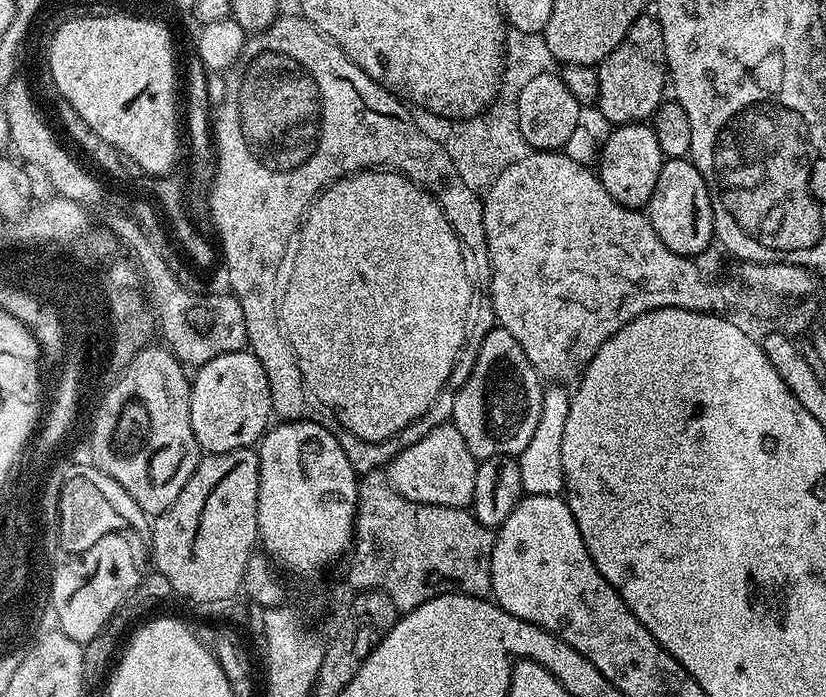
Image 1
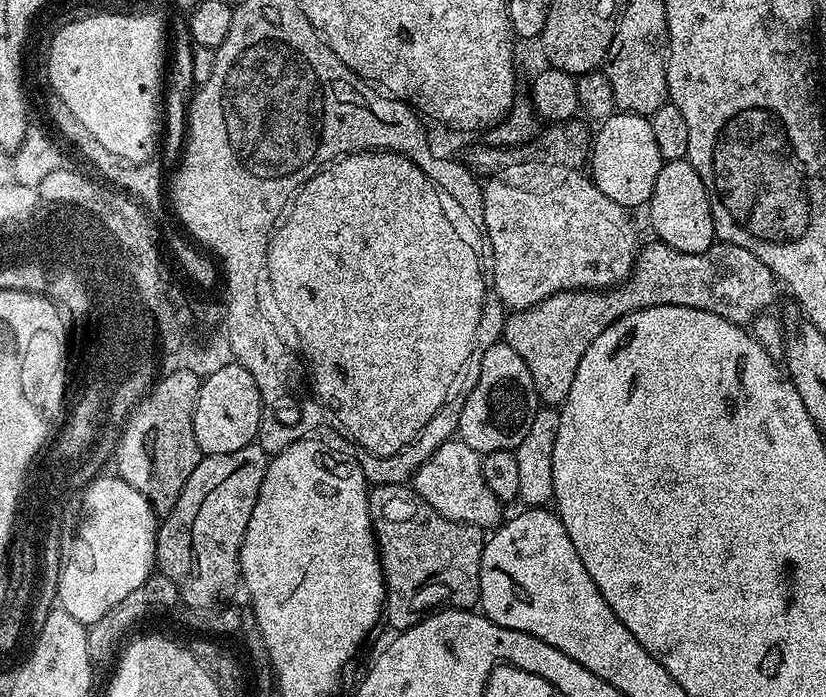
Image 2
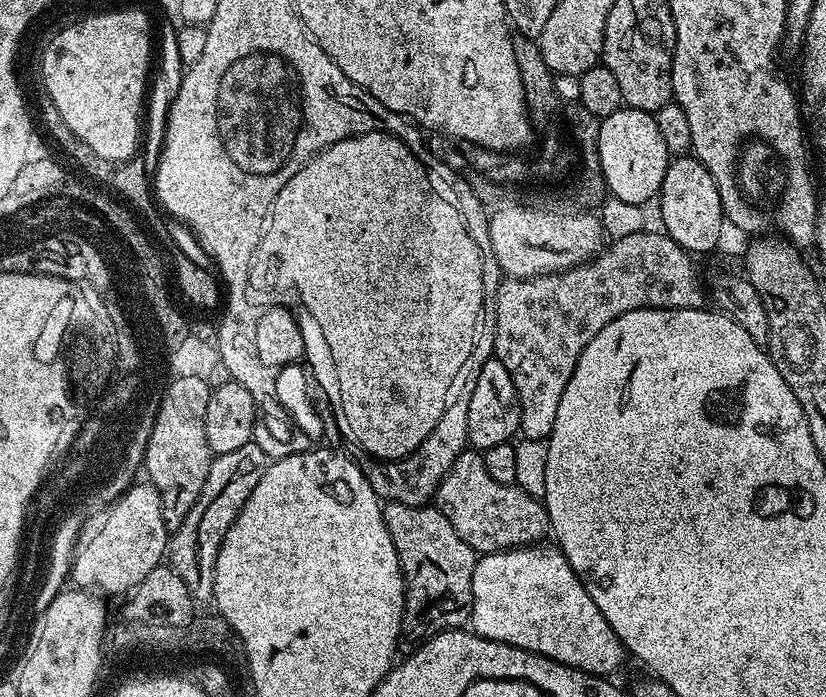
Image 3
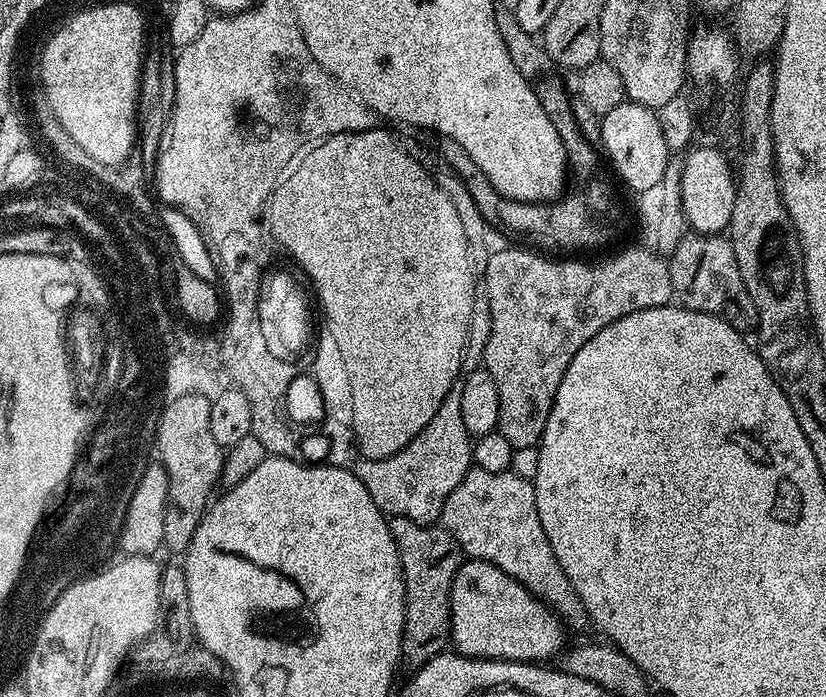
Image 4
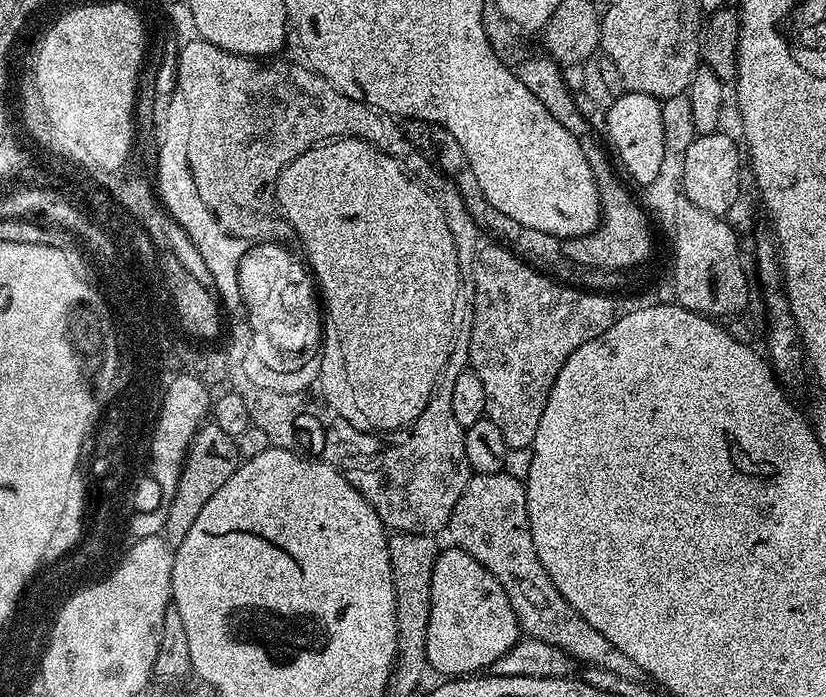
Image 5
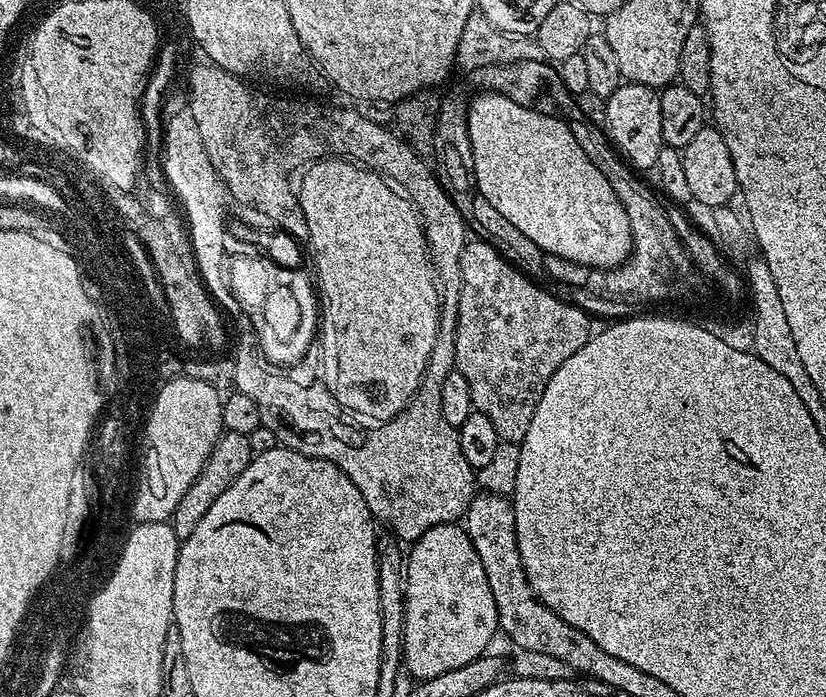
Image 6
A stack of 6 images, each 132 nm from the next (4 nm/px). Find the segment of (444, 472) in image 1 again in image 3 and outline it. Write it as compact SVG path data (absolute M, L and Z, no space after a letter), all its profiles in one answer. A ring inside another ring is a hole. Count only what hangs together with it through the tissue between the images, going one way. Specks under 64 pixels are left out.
M465 450L454 466L450 466L446 478L442 478L438 486L434 504L446 514L446 518L450 518L450 526L458 530L458 538L462 538L462 542L470 545L477 554L536 546L550 532L548 511L543 503L516 484L494 482L486 470L483 455L476 450Z

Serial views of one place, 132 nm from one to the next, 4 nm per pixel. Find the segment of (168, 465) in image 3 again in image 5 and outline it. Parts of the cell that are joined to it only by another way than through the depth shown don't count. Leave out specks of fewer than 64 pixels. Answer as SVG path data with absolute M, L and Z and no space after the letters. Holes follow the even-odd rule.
M211 422L200 425L188 448L188 456L184 459L184 469L178 478L178 490L174 490L174 498L166 504L166 522L162 535L172 549L182 546L182 538L186 538L190 526L194 526L202 506L206 506L206 502L218 494L220 487L230 479L234 470L240 468L241 463L242 457L235 436L218 430L218 426Z

